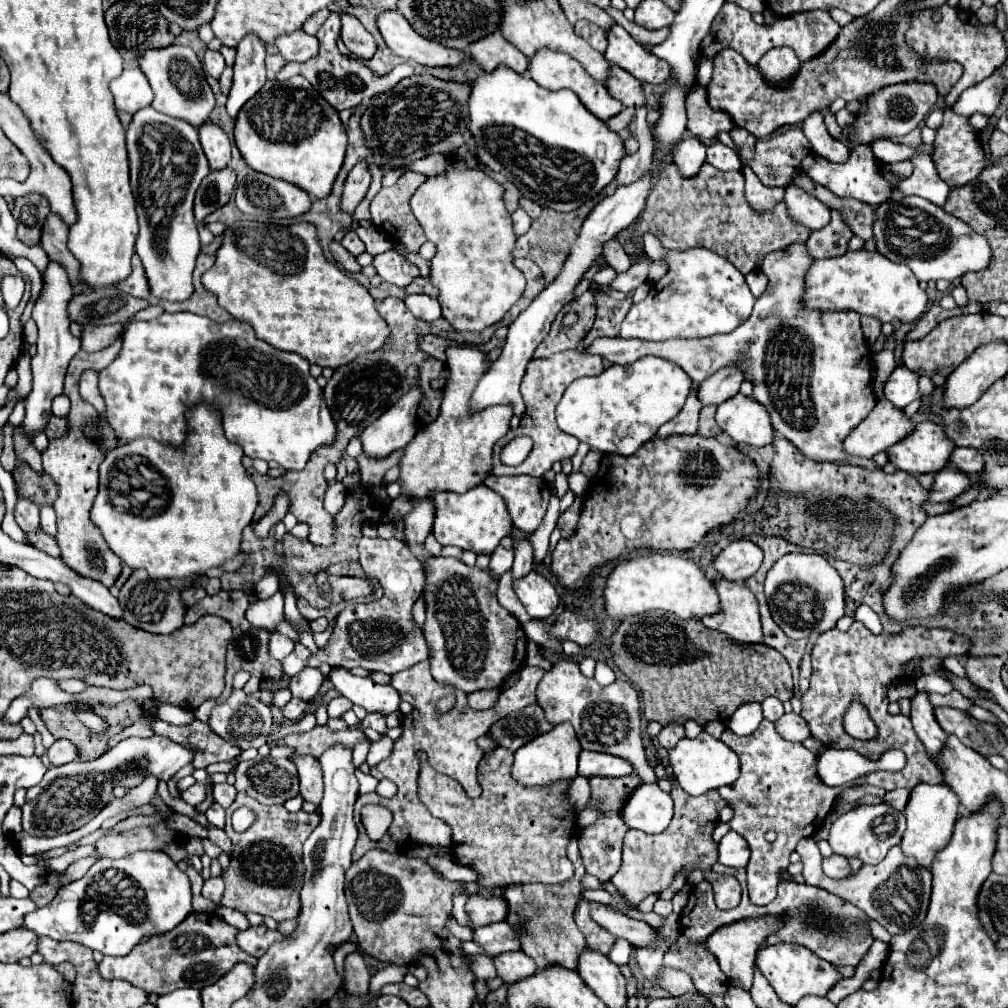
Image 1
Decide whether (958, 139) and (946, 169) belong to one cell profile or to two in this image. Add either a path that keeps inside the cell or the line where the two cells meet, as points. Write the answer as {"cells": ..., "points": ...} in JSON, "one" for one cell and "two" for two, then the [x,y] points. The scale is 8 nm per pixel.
{"cells":"one","points":[[952,155]]}

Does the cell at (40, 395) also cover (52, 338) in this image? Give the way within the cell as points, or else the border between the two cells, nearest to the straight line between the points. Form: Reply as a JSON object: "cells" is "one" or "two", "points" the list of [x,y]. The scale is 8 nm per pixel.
{"cells":"one","points":[[47,366]]}

